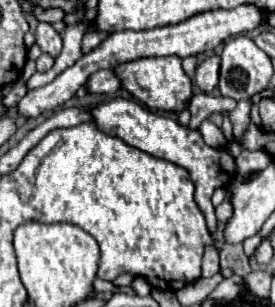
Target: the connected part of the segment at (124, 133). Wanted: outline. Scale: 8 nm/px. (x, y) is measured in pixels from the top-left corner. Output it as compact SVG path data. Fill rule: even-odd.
M115 98L111 102L97 104L91 108L91 116L103 132L107 132L111 136L119 134L119 138L125 140L129 146L139 148L155 158L163 158L163 160L169 160L169 162L185 168L191 174L191 180L195 184L195 200L197 200L201 212L205 214L205 218L211 222L211 224L207 224L209 232L217 230L217 224L213 224L217 218L215 218L215 210L211 206L211 196L217 188L225 188L233 180L233 176L237 174L235 158L225 148L207 146L203 142L199 130L191 130L189 126L181 126L173 118L157 116L133 100Z

